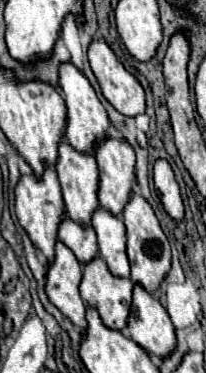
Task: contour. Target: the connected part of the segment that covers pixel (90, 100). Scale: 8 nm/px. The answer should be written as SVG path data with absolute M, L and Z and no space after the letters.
M63 63L61 71L59 71L59 85L65 93L65 105L67 105L67 129L65 129L65 139L67 143L85 155L93 155L95 153L95 145L103 139L109 137L107 129L111 125L105 107L101 105L101 101L95 95L95 89L91 87L91 83L87 81L87 77L83 73L77 71L77 67L73 63Z

